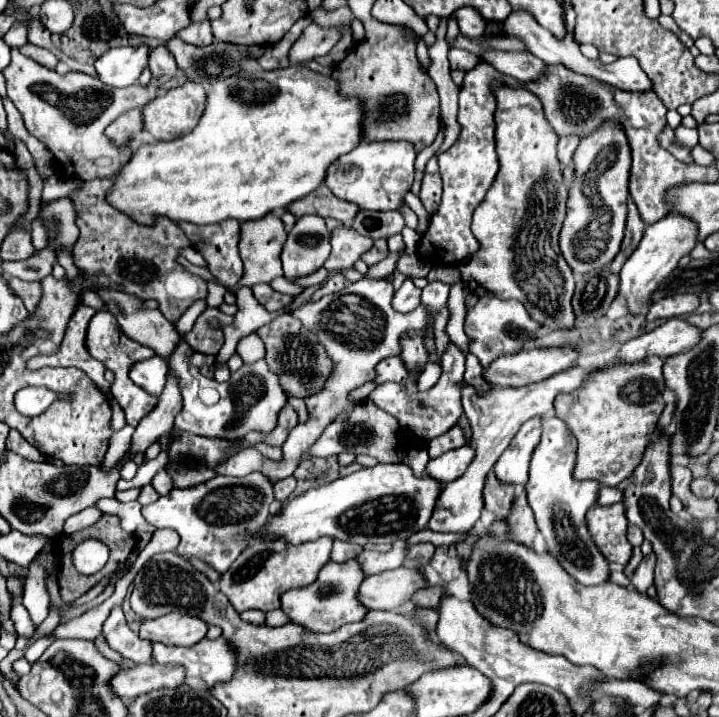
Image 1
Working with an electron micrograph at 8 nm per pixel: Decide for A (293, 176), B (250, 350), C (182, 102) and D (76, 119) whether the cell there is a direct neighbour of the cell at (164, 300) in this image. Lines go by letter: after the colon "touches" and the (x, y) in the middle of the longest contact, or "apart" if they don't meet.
A: touches (129, 216)
B: apart
C: apart
D: touches (96, 178)

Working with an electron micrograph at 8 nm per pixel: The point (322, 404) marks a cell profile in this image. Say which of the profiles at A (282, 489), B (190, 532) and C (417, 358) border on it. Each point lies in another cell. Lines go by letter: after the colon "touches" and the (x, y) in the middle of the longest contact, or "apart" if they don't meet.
A: touches (282, 478)
B: touches (247, 475)
C: touches (407, 334)

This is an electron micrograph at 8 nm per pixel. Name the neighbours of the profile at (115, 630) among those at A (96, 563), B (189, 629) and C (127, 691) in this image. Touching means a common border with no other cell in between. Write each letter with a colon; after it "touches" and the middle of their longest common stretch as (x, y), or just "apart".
A: apart
B: touches (144, 638)
C: touches (139, 663)

